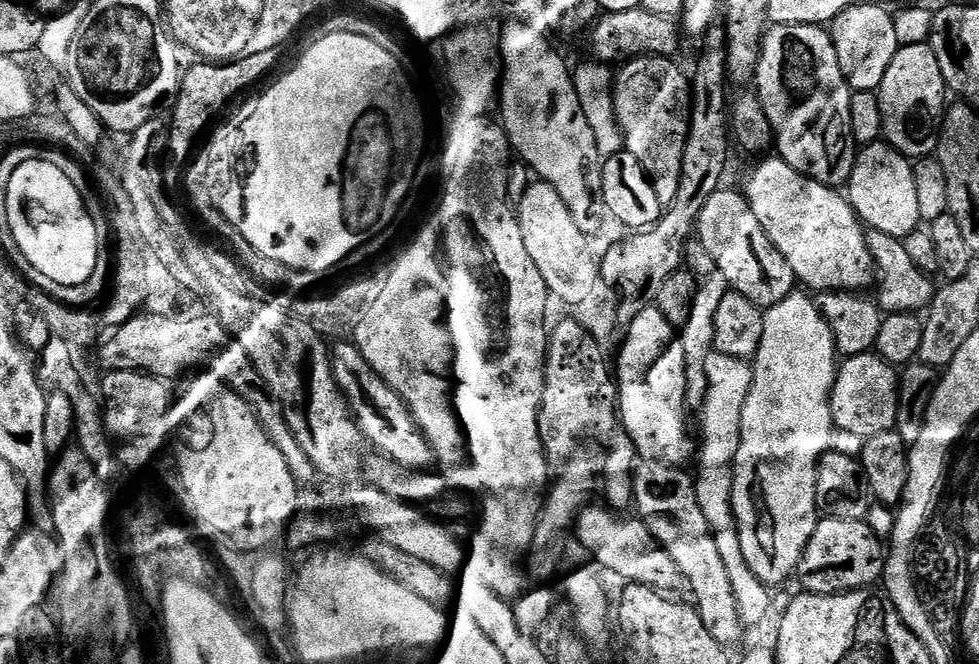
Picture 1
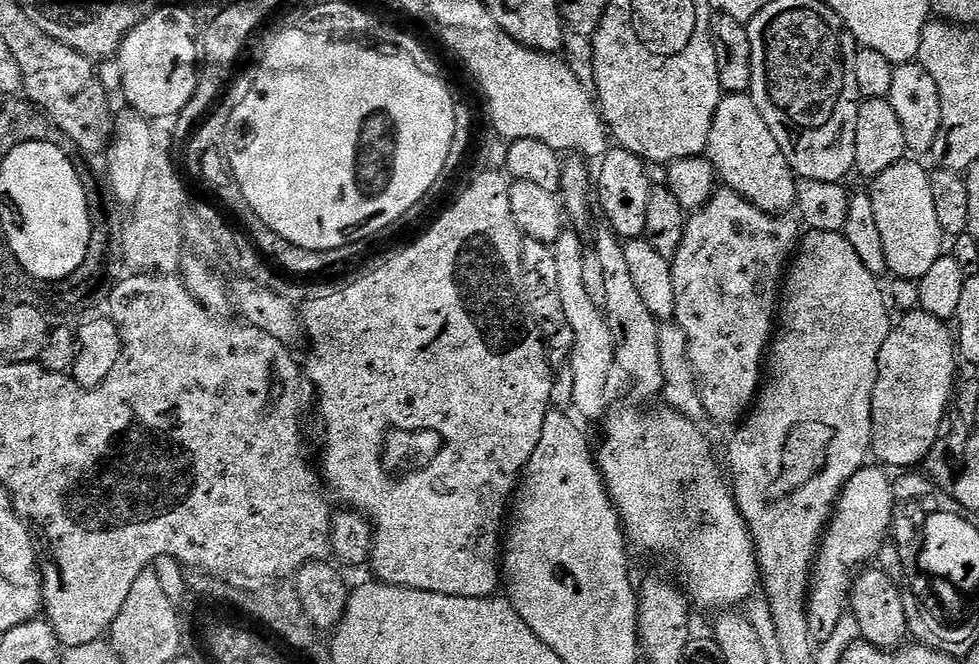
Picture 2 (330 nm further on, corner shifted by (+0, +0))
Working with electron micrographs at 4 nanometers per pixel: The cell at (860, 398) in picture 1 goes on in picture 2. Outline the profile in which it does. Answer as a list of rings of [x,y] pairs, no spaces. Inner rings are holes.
[[[917,310],[905,312],[899,319],[878,354],[878,378],[872,395],[871,451],[889,469],[912,470],[927,458],[945,427],[944,415],[947,412],[949,415],[958,384],[958,340],[953,329],[934,318],[934,314]]]

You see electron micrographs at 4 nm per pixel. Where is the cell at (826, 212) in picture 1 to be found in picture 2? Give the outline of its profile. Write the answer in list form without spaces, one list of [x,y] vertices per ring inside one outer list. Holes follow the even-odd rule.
[[[734,92],[721,99],[718,110],[714,114],[714,126],[710,126],[710,142],[706,158],[714,166],[723,187],[737,192],[746,202],[758,206],[758,210],[784,214],[795,205],[798,177],[788,164],[786,154],[782,154],[782,146],[778,146],[774,134],[770,134],[770,126],[766,126],[766,118],[762,118],[762,114],[756,103],[753,102],[751,95]]]

